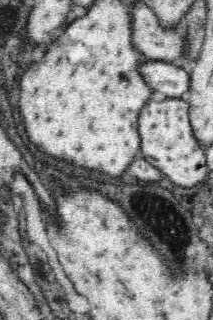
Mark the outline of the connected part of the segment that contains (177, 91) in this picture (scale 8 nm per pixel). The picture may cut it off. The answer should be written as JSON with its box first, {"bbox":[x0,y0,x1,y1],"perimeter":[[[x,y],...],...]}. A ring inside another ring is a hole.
{"bbox":[139,60,189,98],"perimeter":[[[147,60],[139,65],[139,74],[153,88],[167,98],[181,98],[189,91],[189,73],[181,66],[166,60]]]}

